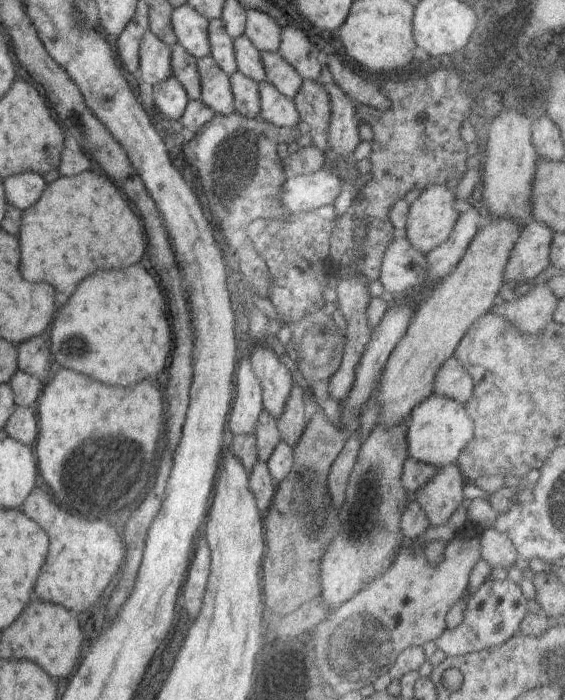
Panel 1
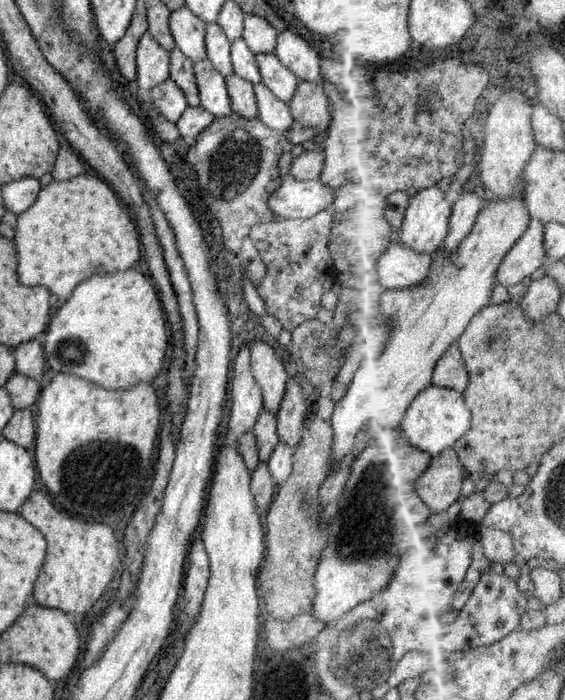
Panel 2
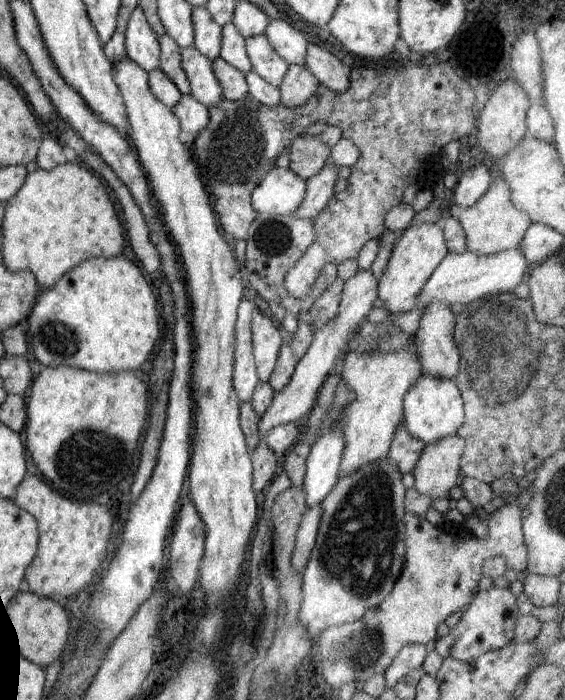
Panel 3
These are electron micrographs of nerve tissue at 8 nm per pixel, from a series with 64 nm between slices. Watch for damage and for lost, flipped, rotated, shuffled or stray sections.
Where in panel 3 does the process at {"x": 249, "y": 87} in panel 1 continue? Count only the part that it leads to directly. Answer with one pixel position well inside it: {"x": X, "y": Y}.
{"x": 234, "y": 87}

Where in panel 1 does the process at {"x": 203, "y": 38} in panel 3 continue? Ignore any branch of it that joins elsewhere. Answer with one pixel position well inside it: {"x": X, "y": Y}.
{"x": 222, "y": 49}

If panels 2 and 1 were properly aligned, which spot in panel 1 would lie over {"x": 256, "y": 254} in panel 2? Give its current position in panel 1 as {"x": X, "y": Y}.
{"x": 255, "y": 248}

